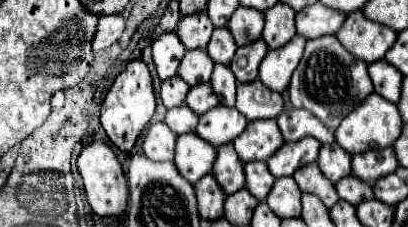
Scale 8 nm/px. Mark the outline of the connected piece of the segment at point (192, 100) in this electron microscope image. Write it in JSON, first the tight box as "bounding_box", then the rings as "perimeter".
{"bounding_box":[185,83,219,115],"perimeter":[[[203,83],[203,85],[195,85],[189,89],[187,93],[187,99],[185,99],[187,107],[191,107],[197,115],[213,109],[219,105],[219,97],[215,95],[215,91],[211,89],[209,83]]]}

